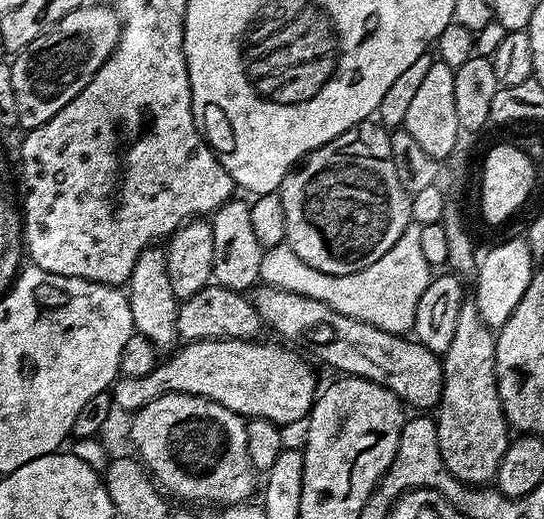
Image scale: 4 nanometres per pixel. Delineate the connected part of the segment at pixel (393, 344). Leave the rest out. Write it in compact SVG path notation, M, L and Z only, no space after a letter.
M256 287L253 303L260 321L266 327L268 324L277 335L292 340L287 341L292 345L304 344L317 359L336 368L336 373L360 376L371 383L381 384L399 397L404 405L412 404L415 410L431 410L438 405L443 393L443 362L418 340L386 332L357 318L349 318L333 310L333 306L317 302L317 298L293 294L289 290Z

